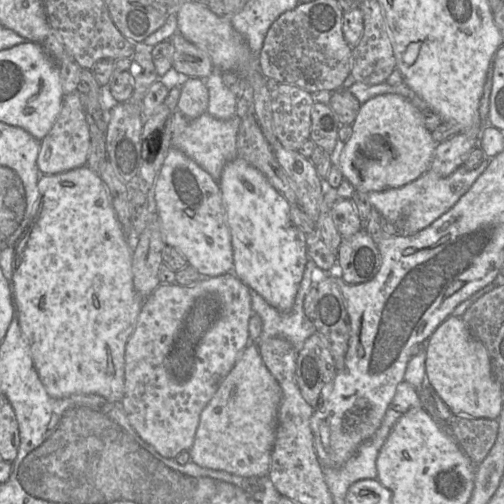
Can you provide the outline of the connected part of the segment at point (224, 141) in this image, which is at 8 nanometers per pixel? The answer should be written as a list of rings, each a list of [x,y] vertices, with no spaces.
[[[175,110],[172,118],[171,145],[191,158],[218,182],[225,165],[238,157],[236,140],[240,123],[241,117],[238,115],[220,120],[206,112],[196,119],[188,119]]]

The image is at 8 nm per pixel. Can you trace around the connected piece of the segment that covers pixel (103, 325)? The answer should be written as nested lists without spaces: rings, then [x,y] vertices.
[[[87,165],[54,175],[41,175],[38,180],[38,198],[30,223],[15,245],[13,260],[12,296],[18,306],[21,328],[28,340],[36,370],[47,393],[57,399],[78,394],[98,394],[112,400],[121,400],[124,392],[125,350],[135,329],[144,300],[141,300],[133,286],[133,250],[128,244],[125,232],[117,219],[111,203],[110,193],[99,174]]]

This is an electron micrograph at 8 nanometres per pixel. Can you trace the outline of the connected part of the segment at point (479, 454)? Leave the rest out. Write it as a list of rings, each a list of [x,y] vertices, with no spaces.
[[[452,415],[448,421],[451,435],[475,466],[486,458],[497,439],[497,419]]]

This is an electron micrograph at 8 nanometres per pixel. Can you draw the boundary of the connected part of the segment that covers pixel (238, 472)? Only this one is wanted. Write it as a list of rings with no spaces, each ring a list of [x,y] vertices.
[[[250,343],[240,354],[236,364],[221,383],[200,416],[194,443],[190,449],[195,464],[241,477],[267,476],[276,436],[281,388],[265,366],[257,344]]]

